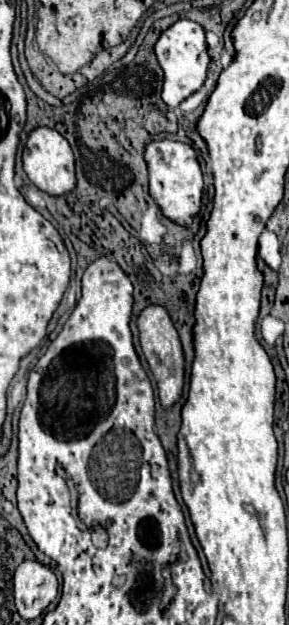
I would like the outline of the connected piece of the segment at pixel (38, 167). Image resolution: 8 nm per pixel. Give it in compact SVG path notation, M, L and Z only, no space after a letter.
M36 127L30 131L28 141L24 145L22 153L22 165L28 175L28 179L42 191L50 195L64 195L74 189L76 177L74 177L74 155L68 145L68 141L50 127Z

